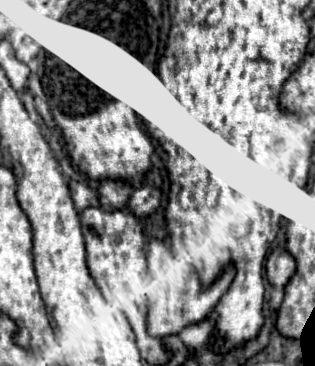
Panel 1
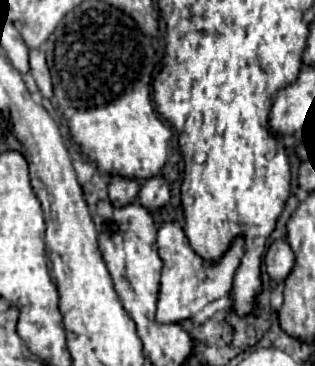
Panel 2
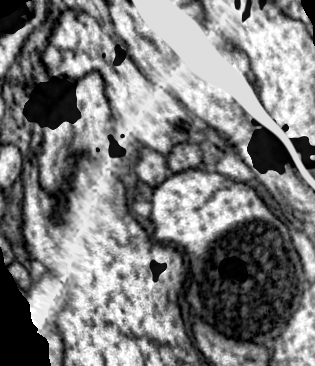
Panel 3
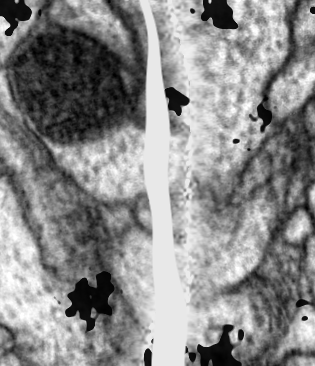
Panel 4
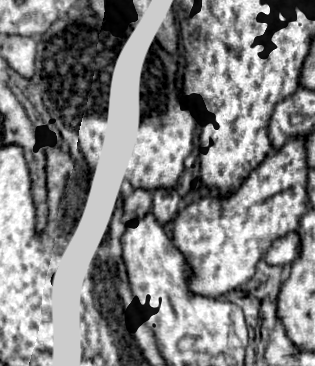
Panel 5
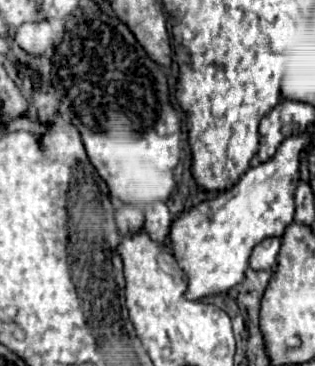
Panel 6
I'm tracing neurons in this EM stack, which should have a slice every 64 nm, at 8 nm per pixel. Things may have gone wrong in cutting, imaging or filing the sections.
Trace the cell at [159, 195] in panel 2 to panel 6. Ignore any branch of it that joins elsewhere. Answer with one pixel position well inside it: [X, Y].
[158, 217]

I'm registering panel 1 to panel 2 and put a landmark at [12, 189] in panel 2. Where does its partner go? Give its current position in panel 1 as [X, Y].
[1, 203]

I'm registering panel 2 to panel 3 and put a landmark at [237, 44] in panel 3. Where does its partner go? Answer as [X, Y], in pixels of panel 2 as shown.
[54, 278]

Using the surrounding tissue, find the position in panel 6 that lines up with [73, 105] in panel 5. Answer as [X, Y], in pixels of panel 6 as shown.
[84, 97]

